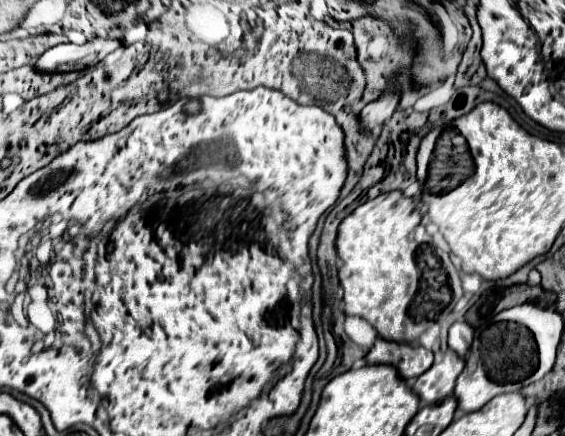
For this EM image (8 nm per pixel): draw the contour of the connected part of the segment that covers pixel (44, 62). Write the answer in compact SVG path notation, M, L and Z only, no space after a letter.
M95 36L93 40L87 40L85 44L59 44L43 52L39 60L35 62L37 68L43 68L43 72L69 72L69 70L85 70L89 66L95 66L105 58L105 54L117 50L123 46L123 38L113 36Z

